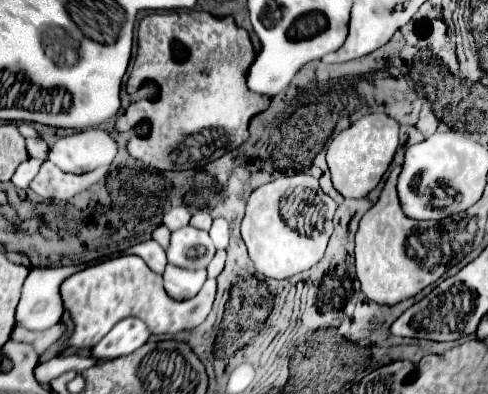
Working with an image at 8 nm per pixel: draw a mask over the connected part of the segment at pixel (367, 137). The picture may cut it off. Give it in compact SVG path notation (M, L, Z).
M367 114L337 134L327 146L333 186L343 198L365 198L387 172L399 144L399 124L387 114Z

